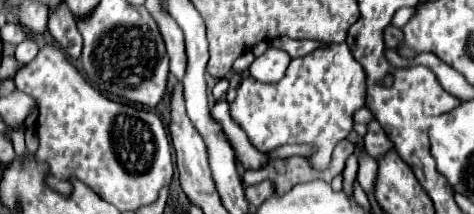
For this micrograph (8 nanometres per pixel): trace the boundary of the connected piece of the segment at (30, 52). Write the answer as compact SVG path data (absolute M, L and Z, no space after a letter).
M28 39L28 41L24 41L24 43L20 43L16 47L16 59L20 63L24 63L24 65L30 63L36 57L36 53L38 53L38 45L32 39Z

